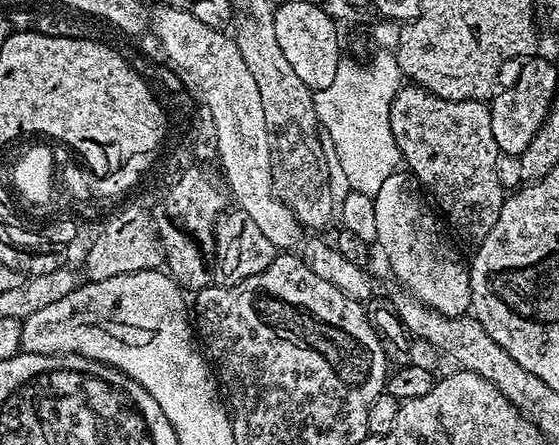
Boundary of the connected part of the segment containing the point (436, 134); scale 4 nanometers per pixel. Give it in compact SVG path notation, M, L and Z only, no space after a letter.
M403 85L398 88L396 97L392 101L390 124L392 133L396 137L396 145L402 154L402 163L410 174L418 178L423 192L432 200L445 226L455 236L458 234L466 243L471 245L482 243L484 237L492 233L492 225L496 225L496 217L500 217L504 198L504 189L496 178L496 161L500 152L496 145L496 137L492 137L489 106L476 99L448 101L444 97L436 97L422 87Z

